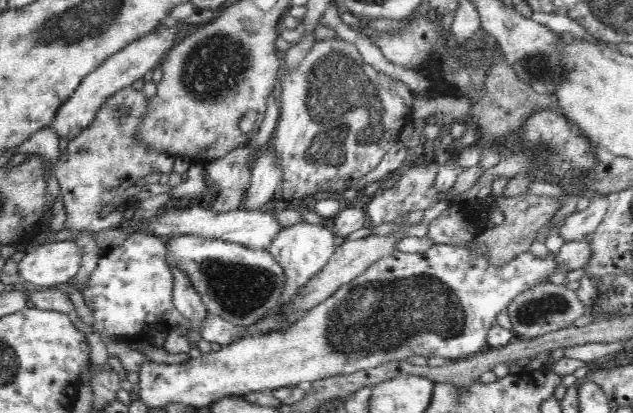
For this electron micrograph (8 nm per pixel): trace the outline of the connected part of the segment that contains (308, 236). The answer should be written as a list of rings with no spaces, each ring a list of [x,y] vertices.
[[[301,221],[293,226],[282,227],[278,235],[269,247],[270,253],[278,264],[282,266],[287,276],[287,285],[279,304],[290,302],[290,298],[296,294],[296,290],[306,284],[316,272],[322,271],[322,268],[329,264],[330,258],[334,255],[336,247],[335,234],[322,227],[322,224],[309,224]]]

